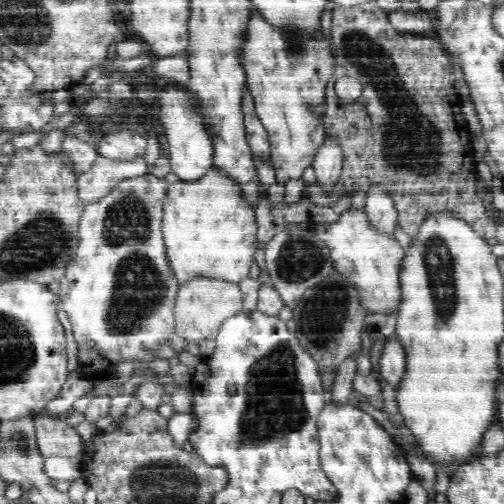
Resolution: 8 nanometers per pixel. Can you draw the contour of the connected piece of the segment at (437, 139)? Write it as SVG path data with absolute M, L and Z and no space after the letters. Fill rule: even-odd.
M376 1L367 2L364 5L356 5L353 8L342 8L337 6L333 9L333 19L331 20L330 38L332 38L332 46L334 46L333 57L335 58L335 72L332 82L329 82L328 88L325 90L326 95L326 115L324 116L322 124L328 137L334 137L338 144L342 145L343 150L343 168L340 180L332 192L320 191L318 184L306 184L307 200L314 202L317 205L332 206L336 201L341 200L342 196L352 196L353 194L369 194L370 190L375 187L380 187L383 192L388 194L390 200L395 205L397 210L397 218L399 219L399 226L404 232L411 237L417 236L420 233L420 228L430 216L434 214L450 213L450 216L458 218L458 220L466 221L474 232L478 233L482 238L492 238L495 236L496 223L488 217L486 207L482 204L480 197L478 197L478 160L474 158L474 142L472 140L471 131L468 129L468 123L464 120L462 115L462 99L457 94L454 86L454 66L451 58L445 52L445 48L437 39L425 38L422 34L413 34L408 32L396 31L390 24L387 13L378 5ZM343 77L354 78L358 80L363 87L361 98L355 104L342 103L340 98L336 97L335 86L333 83Z

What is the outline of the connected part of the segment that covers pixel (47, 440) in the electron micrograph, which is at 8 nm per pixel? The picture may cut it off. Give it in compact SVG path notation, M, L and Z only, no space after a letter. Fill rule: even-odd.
M44 410L34 414L36 445L47 456L73 457L81 455L82 438L64 416L55 416Z

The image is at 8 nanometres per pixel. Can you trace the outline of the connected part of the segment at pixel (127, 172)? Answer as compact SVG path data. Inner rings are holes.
M99 156L91 170L80 174L78 180L78 199L88 204L106 196L122 180L145 176L150 166L143 156L125 161L110 160Z

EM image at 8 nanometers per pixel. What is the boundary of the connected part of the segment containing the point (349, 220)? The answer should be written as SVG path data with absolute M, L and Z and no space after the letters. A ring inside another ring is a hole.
M346 209L331 223L312 222L314 231L329 248L334 270L358 289L358 302L366 314L394 315L400 308L400 272L405 251L390 233L378 232L368 221L364 209Z

